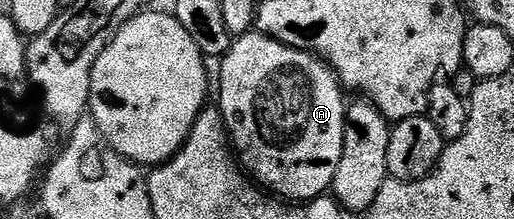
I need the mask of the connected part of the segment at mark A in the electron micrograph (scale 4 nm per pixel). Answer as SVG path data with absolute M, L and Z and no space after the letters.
M258 31L234 38L221 64L217 108L223 113L229 140L237 150L242 168L276 198L306 203L324 196L331 189L343 158L349 104L348 98L343 98L345 90L331 66L313 53L294 49Z

